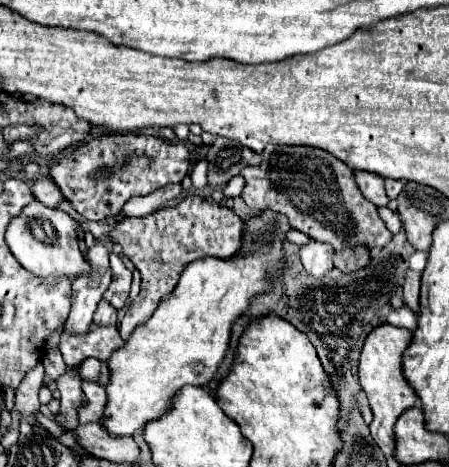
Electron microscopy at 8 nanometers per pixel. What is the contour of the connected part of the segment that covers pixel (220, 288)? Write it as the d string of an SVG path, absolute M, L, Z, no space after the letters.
M262 211L260 217L246 219L244 243L236 259L204 257L190 263L168 299L160 299L154 315L136 327L128 341L106 361L110 381L106 389L106 407L102 427L114 437L130 437L148 421L158 419L172 395L182 385L206 385L226 355L230 327L248 309L248 301L268 291L268 275L280 273L282 239L288 231L288 219Z

